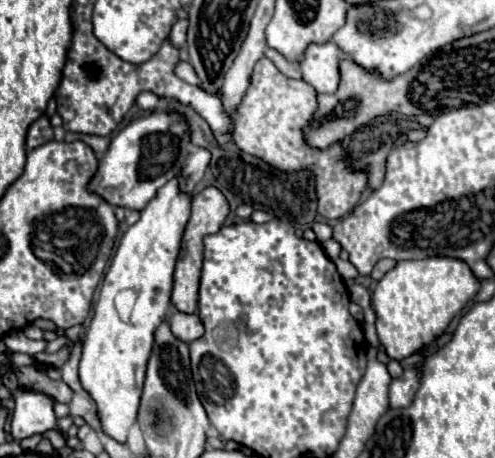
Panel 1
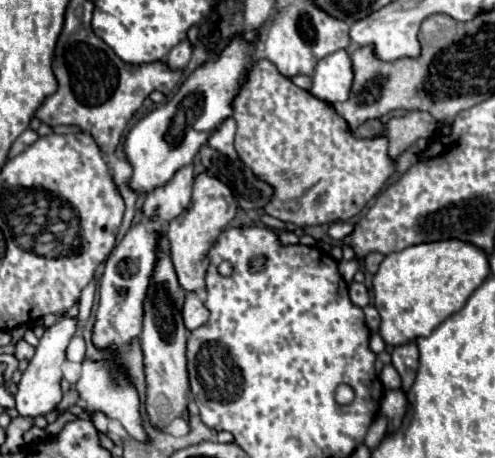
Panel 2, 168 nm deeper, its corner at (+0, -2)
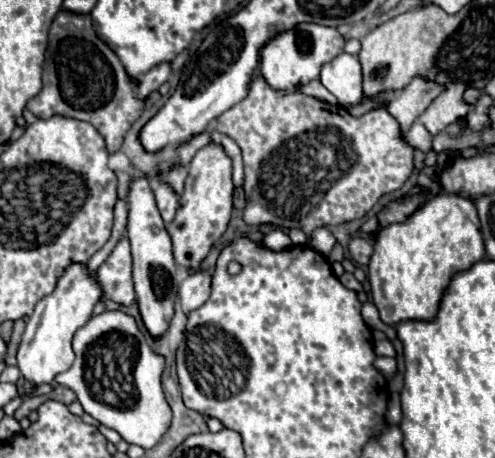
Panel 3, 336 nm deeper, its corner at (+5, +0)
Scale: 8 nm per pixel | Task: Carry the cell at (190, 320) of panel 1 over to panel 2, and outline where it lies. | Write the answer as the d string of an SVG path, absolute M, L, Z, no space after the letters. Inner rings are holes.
M187 294L185 296L185 306L183 306L183 322L187 330L197 330L207 324L209 310L205 310L205 304L201 296L197 294Z

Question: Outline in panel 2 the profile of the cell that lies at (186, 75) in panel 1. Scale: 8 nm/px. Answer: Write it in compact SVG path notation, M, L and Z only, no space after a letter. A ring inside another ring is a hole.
M261 58L247 68L245 82L233 98L233 118L237 120L235 150L259 178L265 178L265 182L275 188L275 198L269 202L269 206L265 206L265 212L283 222L313 226L351 220L395 172L395 162L391 162L387 156L385 138L355 140L347 128L347 122L333 110L329 102L323 102L307 90L293 86L293 82L279 74L279 70L267 58Z

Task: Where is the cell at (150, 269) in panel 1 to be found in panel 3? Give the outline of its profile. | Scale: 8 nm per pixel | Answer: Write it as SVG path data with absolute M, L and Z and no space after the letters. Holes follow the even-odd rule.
M122 238L106 262L98 268L98 280L106 298L120 304L134 302L136 294L132 284L132 256L128 238Z

